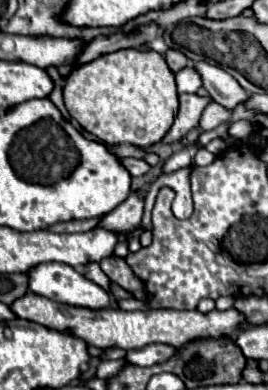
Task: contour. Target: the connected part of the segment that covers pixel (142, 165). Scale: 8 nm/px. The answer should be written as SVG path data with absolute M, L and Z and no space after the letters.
M122 158L120 162L122 162L122 166L126 166L126 170L128 170L130 176L142 176L142 174L148 172L148 168L150 168L150 166L148 166L144 160L140 160L140 158Z

